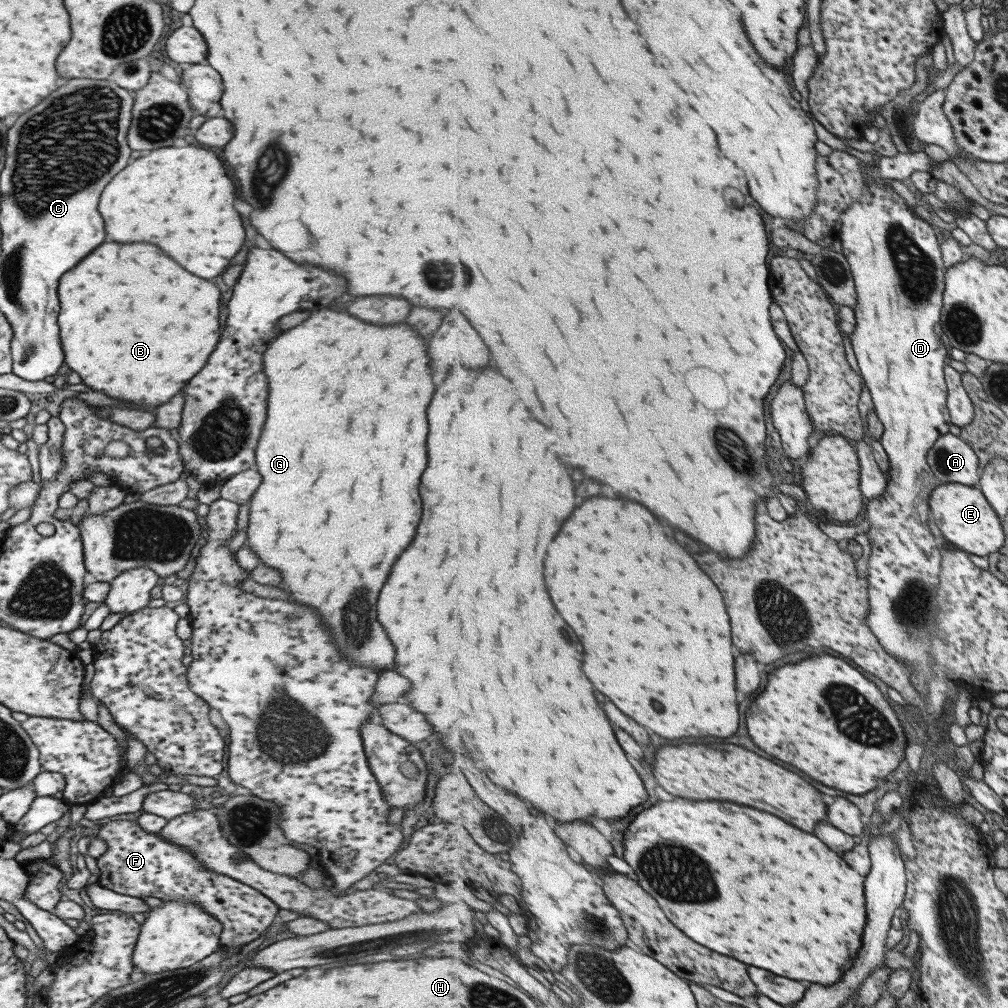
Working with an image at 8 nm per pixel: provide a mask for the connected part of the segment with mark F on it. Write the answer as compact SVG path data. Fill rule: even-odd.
M108 822L100 826L96 837L106 844L105 853L95 859L99 869L98 886L137 899L154 897L160 901L191 901L199 905L222 924L216 950L225 953L223 959L255 945L277 920L278 906L273 901L228 876L211 872L195 855L157 834L143 832L137 822Z

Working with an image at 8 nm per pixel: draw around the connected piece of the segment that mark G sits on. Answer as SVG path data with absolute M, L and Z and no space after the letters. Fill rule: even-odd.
M315 310L303 322L279 333L273 342L267 344L267 350L261 356L261 367L263 367L263 375L267 379L268 386L267 414L265 414L254 452L254 464L258 468L257 473L260 475L261 485L251 495L249 501L249 525L245 545L257 555L259 563L281 572L283 590L287 590L291 594L287 600L297 600L299 604L307 604L307 606L319 610L319 620L328 627L337 650L345 655L350 663L371 667L379 673L391 670L395 652L393 652L391 642L385 636L385 630L381 628L379 621L375 620L373 604L377 600L379 588L383 586L383 582L389 574L391 564L401 554L401 550L411 542L415 526L421 516L421 502L417 496L417 484L419 484L419 476L427 464L427 458L425 458L425 434L427 434L425 410L427 410L427 404L433 394L431 368L429 368L429 358L425 352L425 340L421 340L419 334L413 332L407 324L375 326L375 324L361 322L345 312ZM339 502L343 502L343 504L345 502L347 504L363 502L363 504L373 504L373 506L337 506Z

